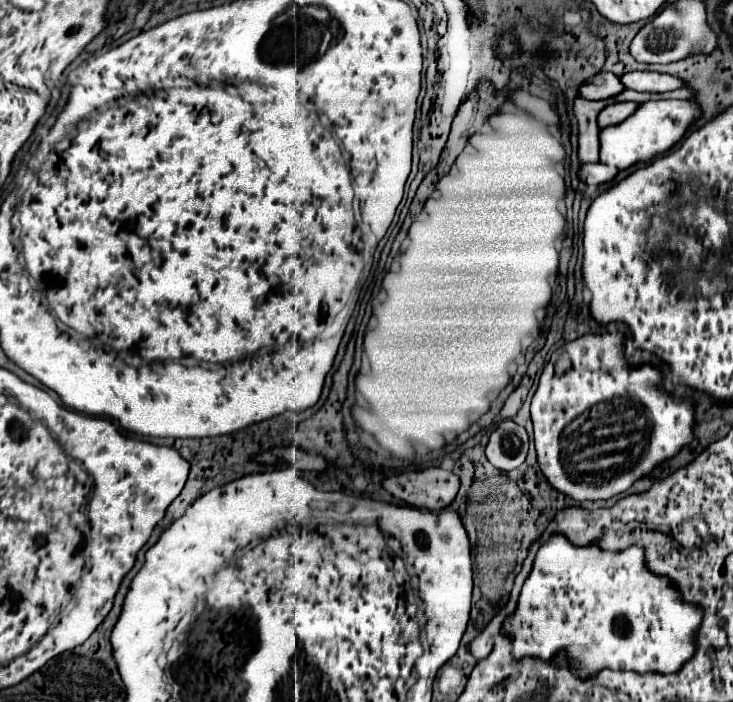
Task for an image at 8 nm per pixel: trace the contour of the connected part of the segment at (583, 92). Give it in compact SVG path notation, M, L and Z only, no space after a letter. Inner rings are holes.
M599 72L595 76L595 82L589 80L583 86L579 86L579 96L587 100L605 100L611 96L617 96L623 90L621 80L611 72Z

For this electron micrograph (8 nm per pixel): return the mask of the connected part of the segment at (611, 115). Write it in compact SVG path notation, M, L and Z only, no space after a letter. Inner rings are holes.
M621 102L621 104L609 104L605 106L599 116L597 116L597 124L599 128L607 128L611 124L619 124L623 122L627 116L631 116L631 112L635 112L637 104L635 102Z

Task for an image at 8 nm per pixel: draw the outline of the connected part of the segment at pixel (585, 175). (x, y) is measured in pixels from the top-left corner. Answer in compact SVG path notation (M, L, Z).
M595 162L595 164L583 164L577 174L579 174L579 180L585 182L587 186L597 186L597 184L605 184L613 180L617 174L617 168Z

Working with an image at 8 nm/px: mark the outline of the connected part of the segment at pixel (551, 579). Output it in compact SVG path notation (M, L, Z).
M551 534L537 550L533 568L521 588L517 608L503 622L503 634L511 638L511 656L515 660L531 656L549 662L559 652L565 652L569 670L579 680L589 680L607 668L633 670L637 674L675 674L695 656L701 620L703 608L699 604L685 602L669 576L659 576L645 566L645 550L641 546L633 544L621 552L607 552L597 544L577 548L567 536Z

